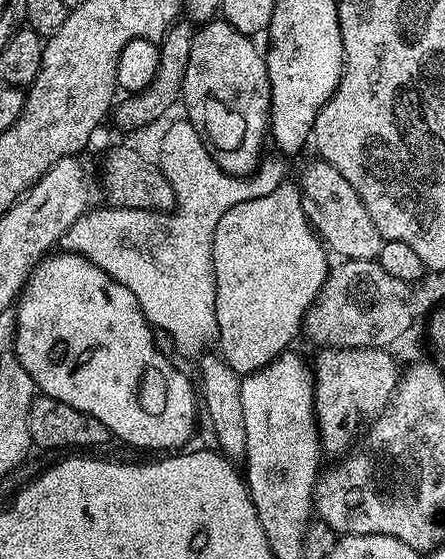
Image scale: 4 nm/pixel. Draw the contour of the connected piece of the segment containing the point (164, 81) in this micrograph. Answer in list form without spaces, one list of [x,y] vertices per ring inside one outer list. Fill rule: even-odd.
[[[176,22],[168,32],[158,41],[159,46],[159,69],[149,82],[149,86],[142,92],[128,95],[127,100],[120,99],[113,108],[113,120],[123,132],[135,132],[138,128],[147,128],[155,124],[174,104],[180,103],[185,82],[185,70],[189,66],[189,50],[193,46],[193,37],[196,29],[187,22]],[[123,100],[123,101],[122,101]]]

